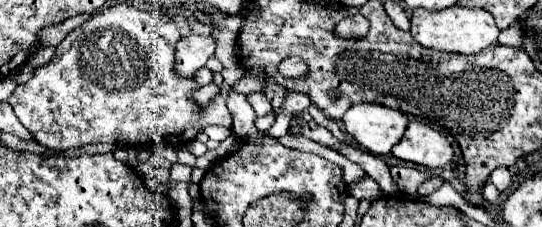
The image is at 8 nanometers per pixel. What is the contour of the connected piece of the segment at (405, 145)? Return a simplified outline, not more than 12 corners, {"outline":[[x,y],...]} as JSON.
{"outline":[[411,121],[393,157],[439,169],[453,159],[449,141]]}

